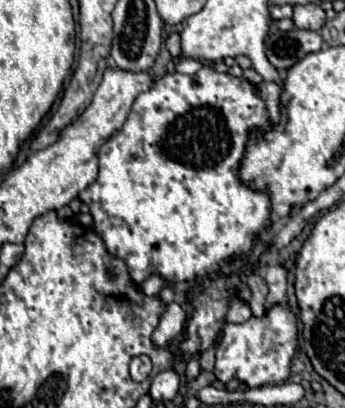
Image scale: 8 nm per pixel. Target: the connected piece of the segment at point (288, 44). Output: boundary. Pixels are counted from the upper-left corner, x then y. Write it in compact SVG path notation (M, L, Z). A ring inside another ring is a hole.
M275 23L269 29L269 35L265 39L265 53L267 59L279 69L285 71L299 59L303 59L307 53L319 51L323 45L321 33L309 31L309 29L291 29L283 33Z

